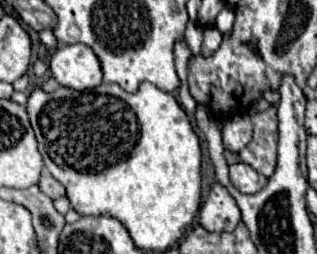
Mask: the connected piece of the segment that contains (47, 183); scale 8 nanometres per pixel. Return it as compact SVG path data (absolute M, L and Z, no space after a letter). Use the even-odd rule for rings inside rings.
M44 169L42 171L42 177L38 181L38 187L50 197L50 199L58 199L58 197L64 197L66 195L66 189Z

